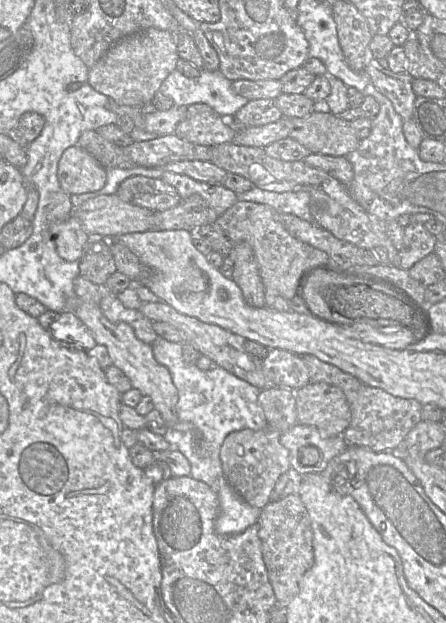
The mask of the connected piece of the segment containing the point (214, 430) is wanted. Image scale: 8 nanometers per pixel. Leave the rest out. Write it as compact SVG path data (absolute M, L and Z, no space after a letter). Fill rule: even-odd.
M157 337L151 346L154 358L169 370L177 389L178 418L183 422L192 423L201 432L201 438L199 438L194 436L195 431L181 432L167 429L163 437L172 446L171 450L180 451L188 459L191 465L190 477L208 486L214 486L216 481L224 476L220 449L227 435L243 429L259 431L267 427L263 409L258 402L261 390L220 366L204 371L200 370L197 365L185 364L182 343L174 343Z

